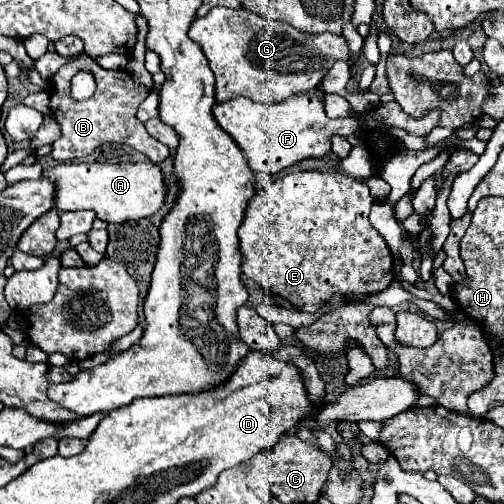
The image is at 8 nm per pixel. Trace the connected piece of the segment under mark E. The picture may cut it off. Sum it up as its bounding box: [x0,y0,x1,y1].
[239,171,393,367]

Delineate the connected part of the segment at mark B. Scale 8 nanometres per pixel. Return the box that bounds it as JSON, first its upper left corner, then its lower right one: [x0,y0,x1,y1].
[49,57,169,163]

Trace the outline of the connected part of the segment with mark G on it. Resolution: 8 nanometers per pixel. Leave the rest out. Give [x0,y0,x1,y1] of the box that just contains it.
[189,7,351,103]

